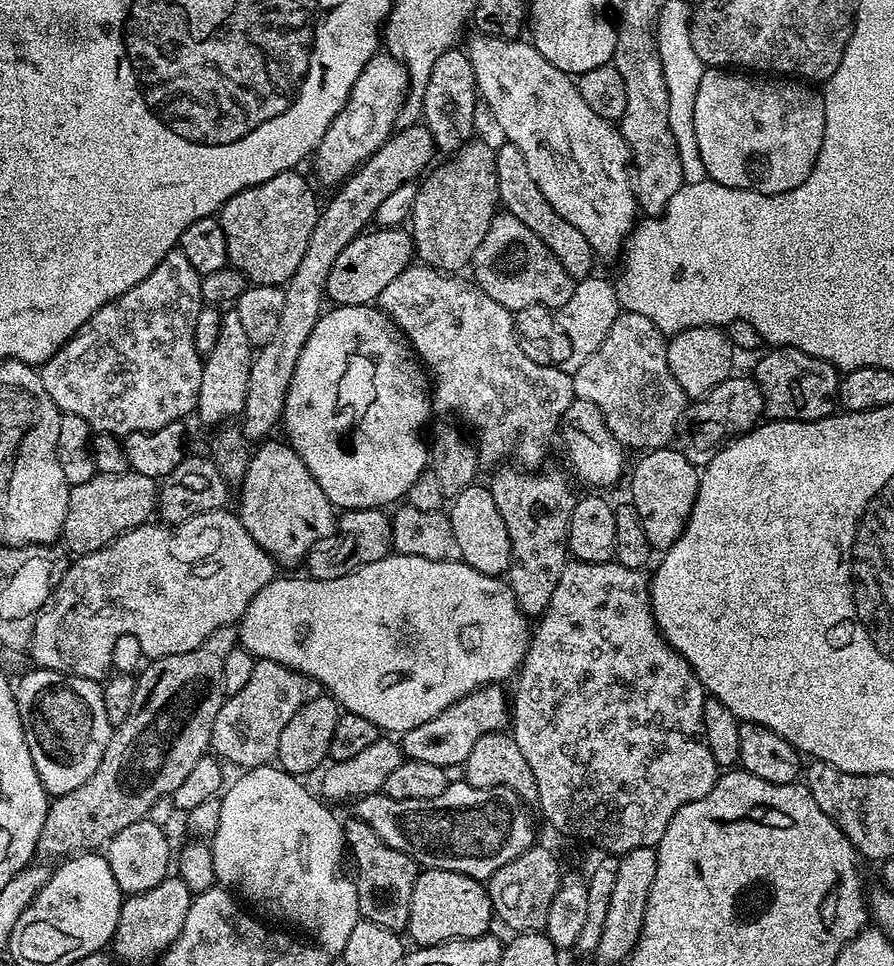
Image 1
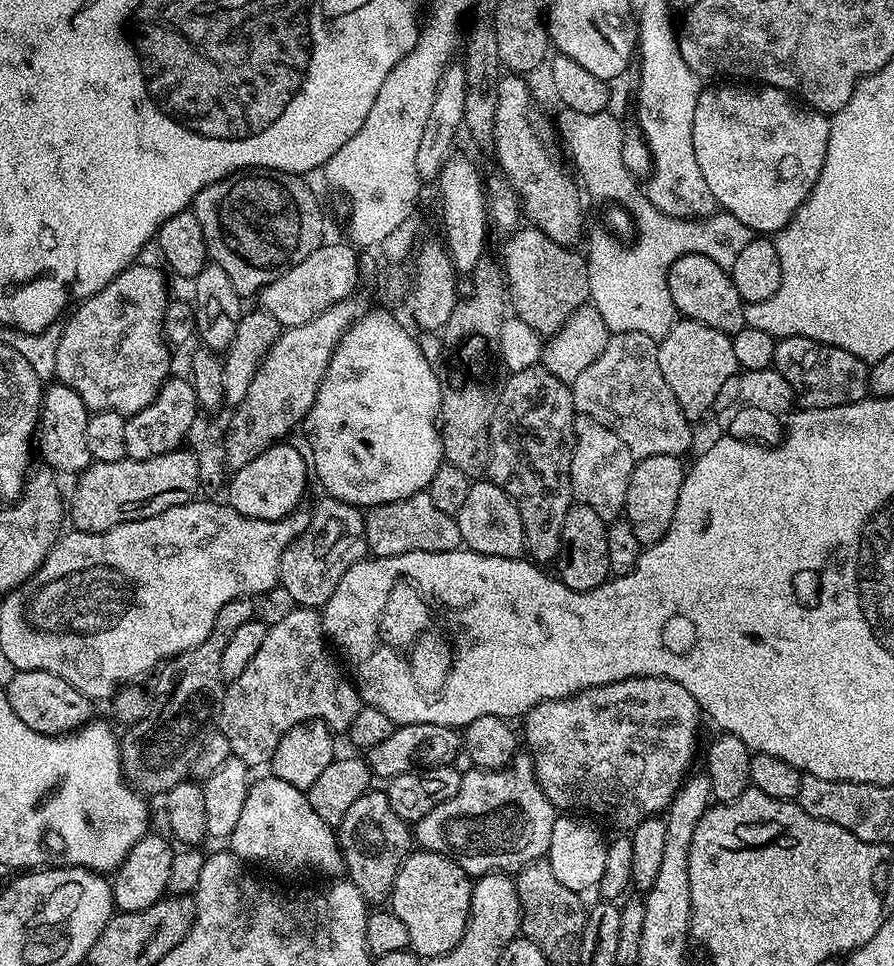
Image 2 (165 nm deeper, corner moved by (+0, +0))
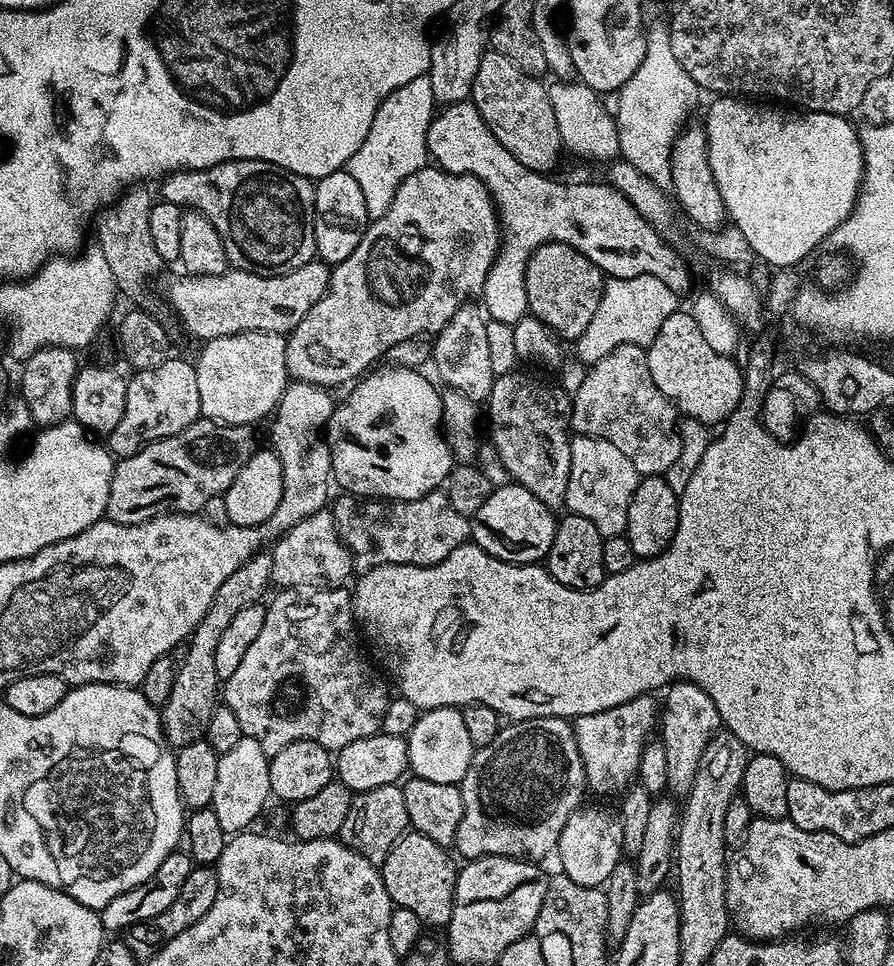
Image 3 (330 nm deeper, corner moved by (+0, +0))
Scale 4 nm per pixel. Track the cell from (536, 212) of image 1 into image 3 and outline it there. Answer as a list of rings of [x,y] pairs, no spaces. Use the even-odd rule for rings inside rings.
[[[491,50],[484,53],[478,62],[478,74],[474,74],[474,86],[470,103],[476,107],[482,122],[490,126],[490,134],[522,162],[535,172],[551,173],[560,160],[562,145],[558,134],[558,122],[554,122],[554,106],[550,106],[548,89],[535,76],[526,74],[506,58]]]

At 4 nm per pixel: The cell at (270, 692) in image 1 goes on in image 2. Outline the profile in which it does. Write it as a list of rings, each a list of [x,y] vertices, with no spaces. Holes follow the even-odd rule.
[[[312,610],[292,611],[296,612],[282,617],[276,625],[273,623],[269,627],[266,642],[262,642],[258,654],[254,654],[250,666],[246,666],[246,670],[242,670],[242,674],[238,674],[238,678],[225,687],[224,700],[218,709],[218,731],[226,734],[232,754],[242,758],[242,762],[249,766],[271,765],[274,750],[278,750],[278,742],[282,742],[282,734],[298,726],[298,722],[324,720],[333,733],[344,734],[347,733],[350,722],[358,718],[358,710],[362,707],[355,683],[338,663],[324,635],[323,619]]]

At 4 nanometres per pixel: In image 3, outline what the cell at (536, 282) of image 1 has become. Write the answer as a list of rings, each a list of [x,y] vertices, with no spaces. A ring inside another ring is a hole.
[[[552,240],[549,244],[540,244],[538,250],[530,254],[522,295],[531,315],[540,319],[561,341],[574,342],[586,326],[590,326],[590,318],[594,318],[594,310],[598,310],[602,302],[605,279],[604,271],[594,266],[586,254]]]

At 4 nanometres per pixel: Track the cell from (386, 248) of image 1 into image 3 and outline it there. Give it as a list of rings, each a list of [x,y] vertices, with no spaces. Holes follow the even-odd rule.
[[[313,258],[289,272],[261,274],[229,270],[213,276],[180,277],[168,288],[168,300],[180,319],[180,324],[200,342],[243,332],[292,332],[302,318],[326,294],[329,265]]]

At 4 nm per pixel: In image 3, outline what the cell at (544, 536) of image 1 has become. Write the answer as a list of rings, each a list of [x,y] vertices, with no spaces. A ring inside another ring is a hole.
[[[512,372],[493,379],[490,394],[486,399],[488,406],[488,424],[492,427],[491,447],[494,454],[506,466],[509,477],[515,483],[526,486],[538,502],[542,502],[553,510],[565,507],[564,495],[570,482],[570,417],[573,397],[568,395],[558,384],[548,384],[526,374]]]

